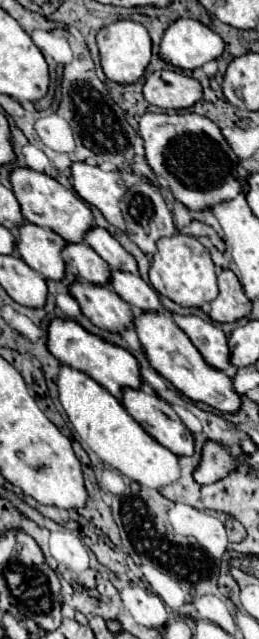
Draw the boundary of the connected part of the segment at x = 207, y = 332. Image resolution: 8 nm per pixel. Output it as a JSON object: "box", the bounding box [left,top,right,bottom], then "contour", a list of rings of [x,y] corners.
{"box":[173,316,229,370],"contour":[[[173,316],[175,324],[189,336],[195,348],[203,354],[203,358],[215,366],[217,370],[225,370],[229,366],[229,346],[225,332],[211,322],[201,320],[199,316]]]}

